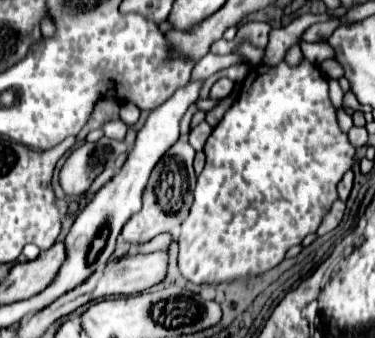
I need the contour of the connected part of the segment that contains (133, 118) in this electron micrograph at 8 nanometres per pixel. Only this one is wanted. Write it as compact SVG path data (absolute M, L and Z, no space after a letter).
M125 102L122 104L122 120L128 125L135 124L140 117L140 110L134 104Z

